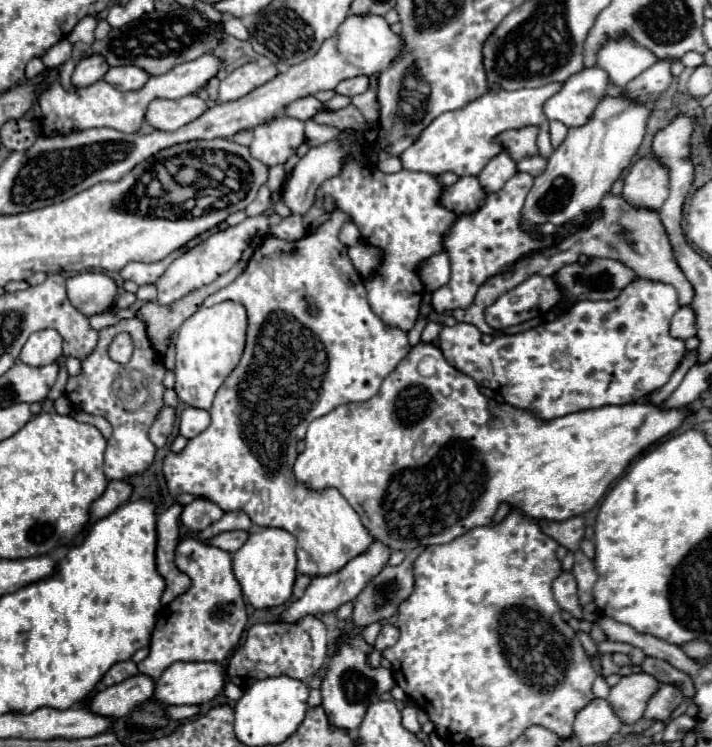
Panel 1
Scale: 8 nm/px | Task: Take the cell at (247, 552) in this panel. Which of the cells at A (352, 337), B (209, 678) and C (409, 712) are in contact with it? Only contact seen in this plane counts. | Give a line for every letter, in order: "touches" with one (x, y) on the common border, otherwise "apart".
A: touches (288, 532)
B: apart
C: apart

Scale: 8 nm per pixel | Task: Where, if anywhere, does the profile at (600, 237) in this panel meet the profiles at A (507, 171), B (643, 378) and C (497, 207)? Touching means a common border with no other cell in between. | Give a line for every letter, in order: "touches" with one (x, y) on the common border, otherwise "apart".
A: apart
B: touches (662, 282)
C: touches (499, 274)

